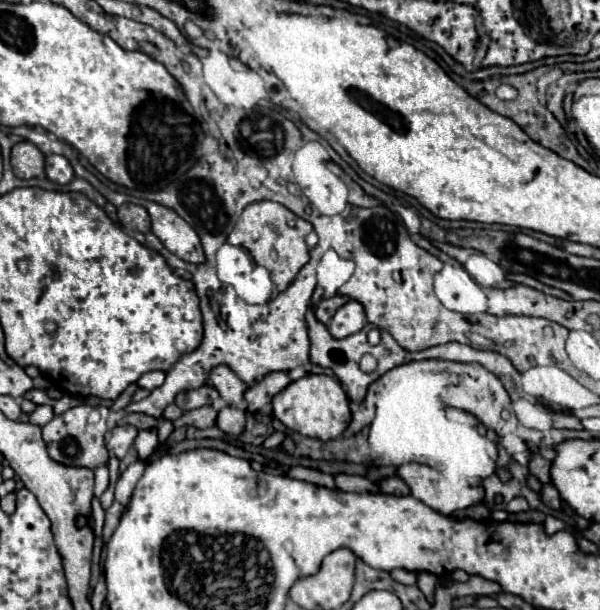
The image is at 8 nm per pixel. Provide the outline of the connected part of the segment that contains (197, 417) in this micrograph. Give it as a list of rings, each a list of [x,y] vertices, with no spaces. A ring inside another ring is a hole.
[[[200,407],[196,411],[186,411],[180,419],[174,421],[176,427],[184,427],[184,425],[192,425],[196,429],[208,429],[216,423],[216,411],[212,407]]]

